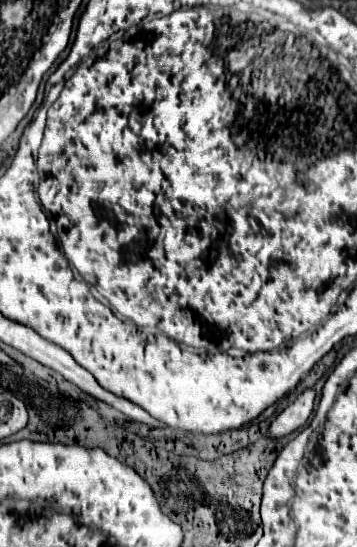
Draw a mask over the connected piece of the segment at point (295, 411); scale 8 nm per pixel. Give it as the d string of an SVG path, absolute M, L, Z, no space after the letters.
M314 387L304 389L294 403L290 403L286 409L282 409L276 419L270 425L270 435L272 437L284 437L296 429L300 429L308 417L312 415L314 409L314 399L316 399L316 391Z

